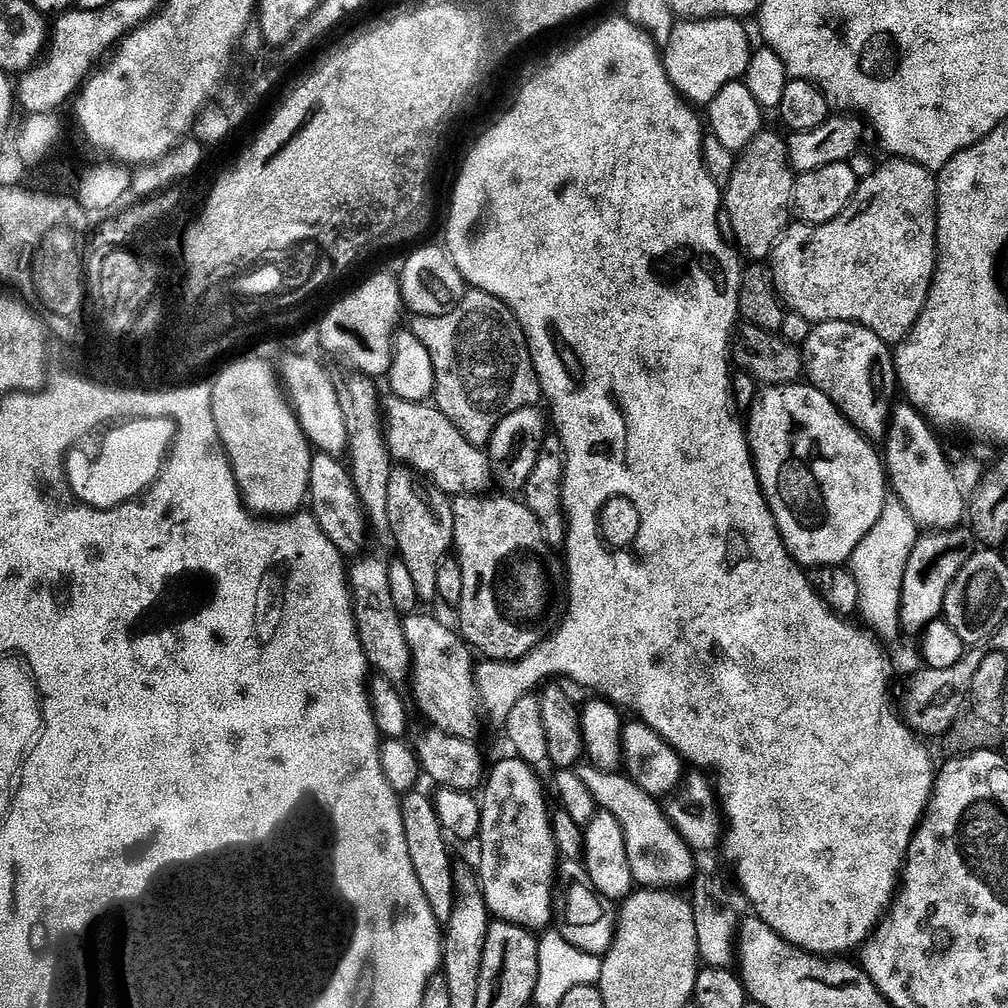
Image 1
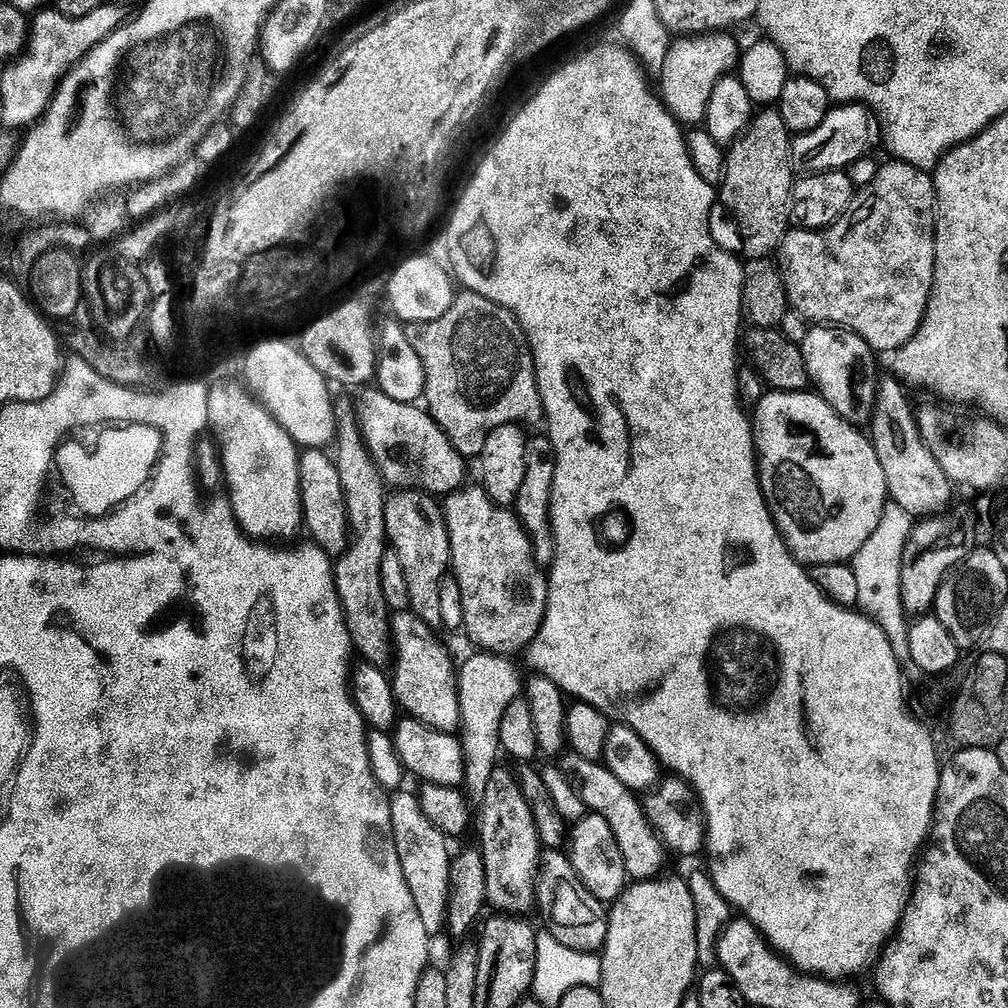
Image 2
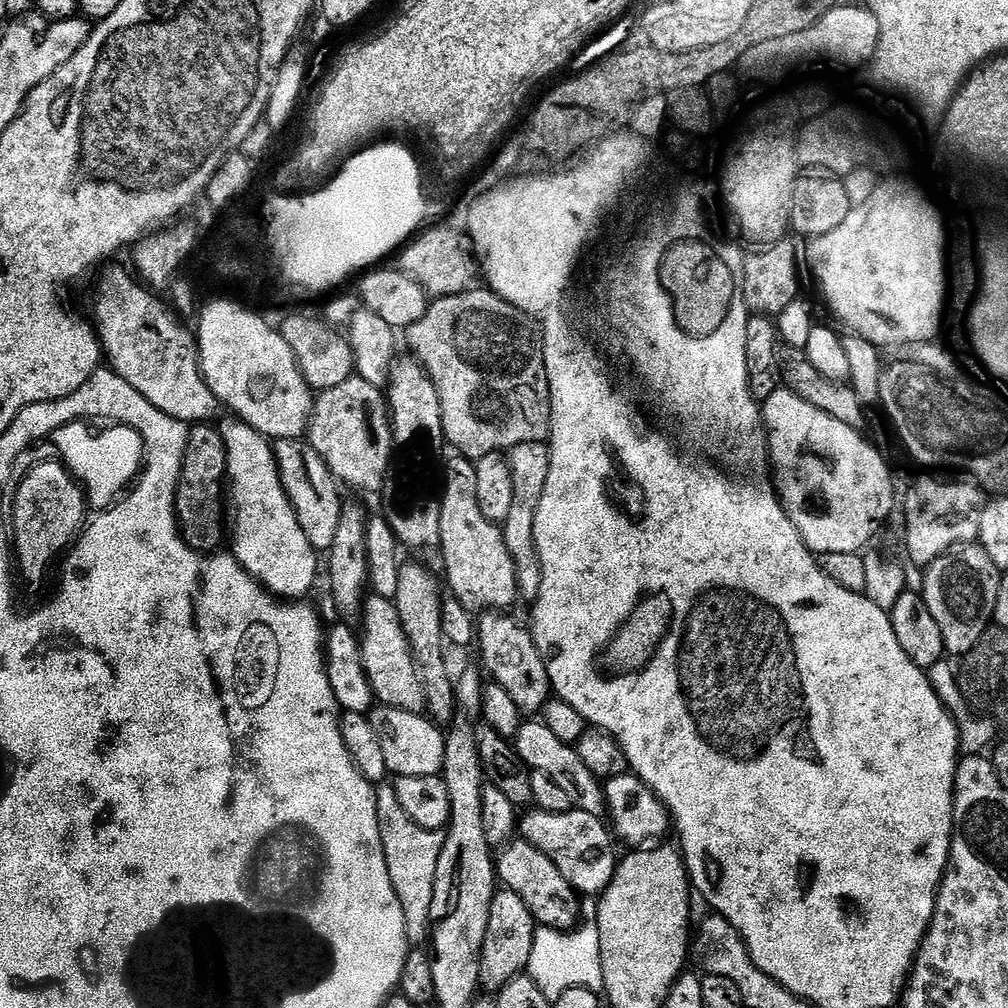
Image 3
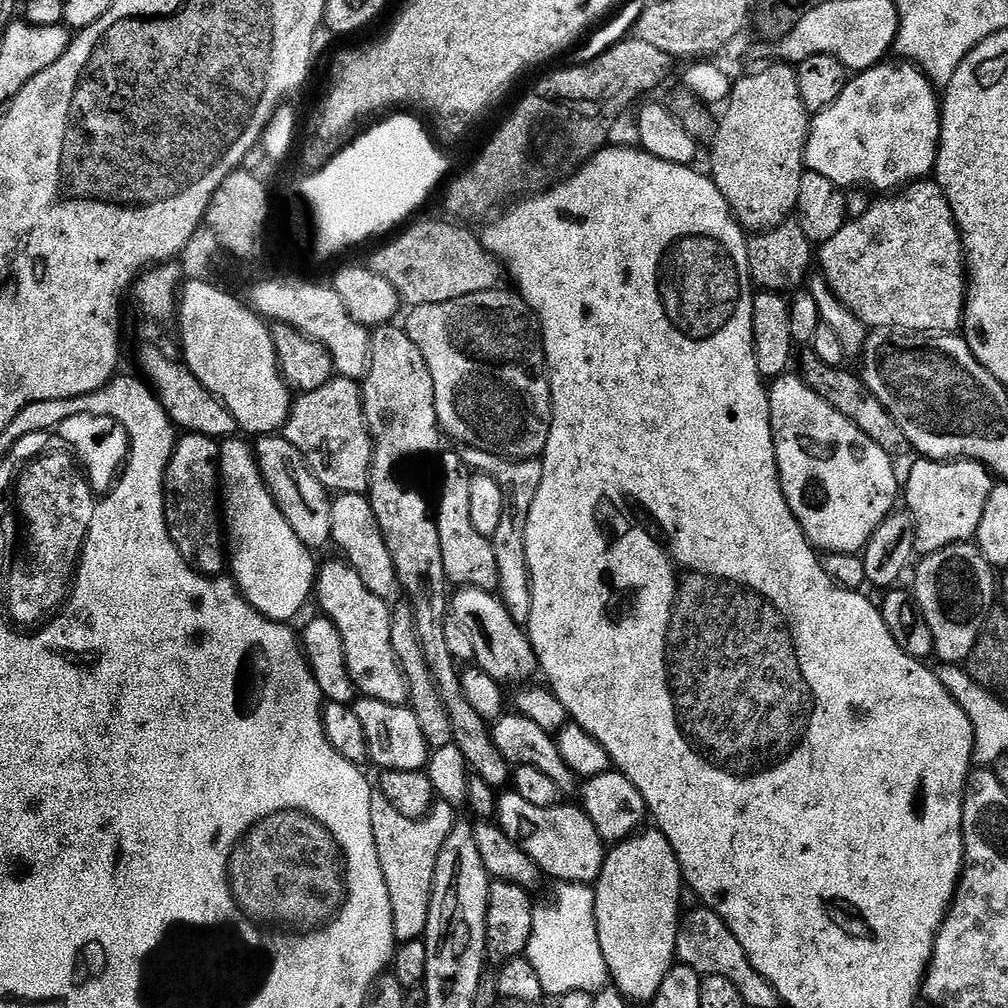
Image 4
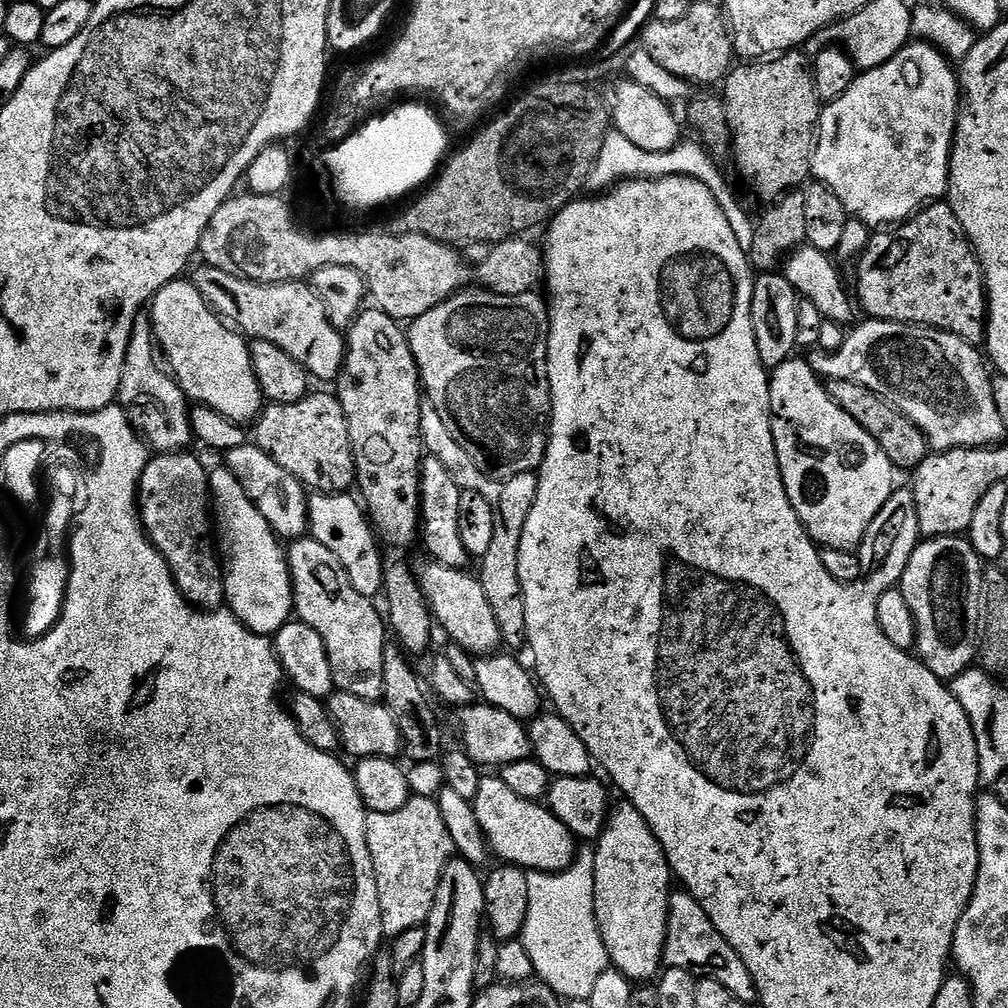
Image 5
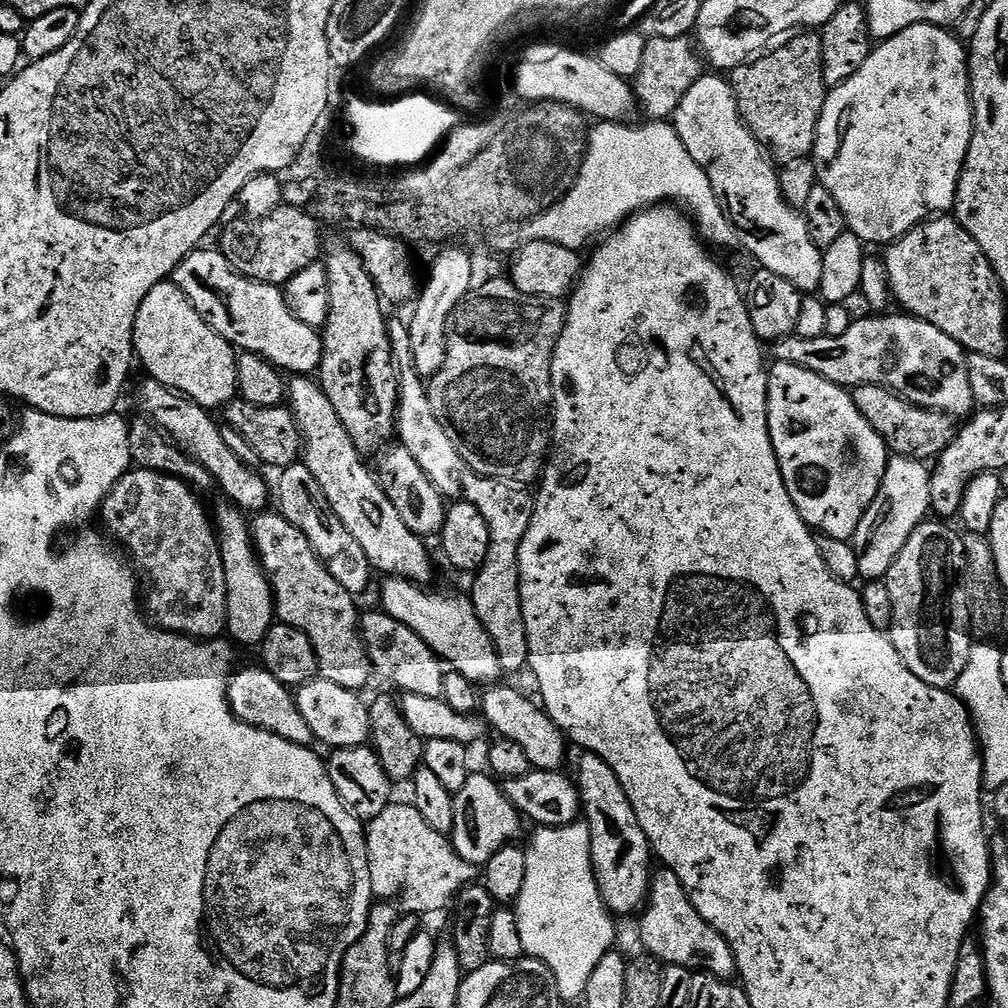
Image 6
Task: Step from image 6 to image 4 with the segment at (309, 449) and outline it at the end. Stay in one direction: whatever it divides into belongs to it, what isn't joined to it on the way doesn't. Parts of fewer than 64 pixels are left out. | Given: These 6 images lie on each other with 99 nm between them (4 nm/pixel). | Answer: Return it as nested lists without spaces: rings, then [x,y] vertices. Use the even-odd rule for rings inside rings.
[[[461,587],[457,596],[450,600],[450,616],[455,620],[474,646],[474,664],[484,674],[497,682],[523,685],[532,675],[537,675],[536,651],[528,641],[528,633],[521,625],[510,618],[504,601],[492,592],[483,592],[480,588]]]

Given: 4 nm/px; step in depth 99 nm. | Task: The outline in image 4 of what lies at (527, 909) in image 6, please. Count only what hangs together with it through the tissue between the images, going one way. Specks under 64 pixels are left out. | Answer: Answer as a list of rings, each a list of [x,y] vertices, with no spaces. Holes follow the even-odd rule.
[[[561,883],[556,901],[532,914],[532,937],[526,959],[532,964],[541,989],[557,998],[572,992],[597,993],[609,983],[608,967],[598,946],[596,929],[596,894],[591,887]]]

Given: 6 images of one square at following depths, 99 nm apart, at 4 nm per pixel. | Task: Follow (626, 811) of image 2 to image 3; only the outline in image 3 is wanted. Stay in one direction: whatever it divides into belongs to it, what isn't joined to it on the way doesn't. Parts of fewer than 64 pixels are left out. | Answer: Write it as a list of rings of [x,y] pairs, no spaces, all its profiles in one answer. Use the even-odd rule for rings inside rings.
[[[543,722],[521,723],[514,739],[514,747],[525,766],[532,772],[546,774],[556,786],[564,791],[569,805],[575,810],[602,818],[607,813],[601,781],[586,768],[575,747],[562,743],[547,724]]]

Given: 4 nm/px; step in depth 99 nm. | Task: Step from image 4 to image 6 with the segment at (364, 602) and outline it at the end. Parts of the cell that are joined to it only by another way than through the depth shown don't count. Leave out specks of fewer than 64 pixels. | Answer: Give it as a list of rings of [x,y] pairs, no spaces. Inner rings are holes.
[[[268,510],[257,515],[250,527],[256,555],[272,584],[279,623],[294,626],[310,638],[320,663],[319,675],[323,679],[338,682],[338,686],[346,686],[352,692],[364,690],[368,679],[374,676],[374,669],[364,645],[362,612],[356,609],[357,601],[320,561],[306,534],[284,516],[272,512]]]

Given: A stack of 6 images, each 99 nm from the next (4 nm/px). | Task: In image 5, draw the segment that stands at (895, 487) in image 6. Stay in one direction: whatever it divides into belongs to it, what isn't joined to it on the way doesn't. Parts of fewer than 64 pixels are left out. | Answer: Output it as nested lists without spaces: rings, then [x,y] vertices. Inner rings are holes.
[[[895,489],[882,510],[874,518],[874,522],[867,528],[867,533],[858,548],[860,569],[862,575],[849,585],[873,596],[879,600],[880,596],[891,591],[904,576],[909,558],[920,541],[920,523],[917,522],[917,506],[915,495],[908,489]]]

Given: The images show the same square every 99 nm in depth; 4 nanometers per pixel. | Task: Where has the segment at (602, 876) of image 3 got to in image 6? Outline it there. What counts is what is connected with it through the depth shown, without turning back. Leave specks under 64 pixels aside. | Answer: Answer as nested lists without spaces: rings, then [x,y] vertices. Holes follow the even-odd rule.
[[[469,775],[466,786],[455,793],[452,805],[454,822],[450,841],[466,862],[483,866],[490,862],[490,858],[494,858],[494,854],[498,854],[498,850],[519,841],[516,839],[520,836],[521,812],[508,800],[503,787],[491,775]]]

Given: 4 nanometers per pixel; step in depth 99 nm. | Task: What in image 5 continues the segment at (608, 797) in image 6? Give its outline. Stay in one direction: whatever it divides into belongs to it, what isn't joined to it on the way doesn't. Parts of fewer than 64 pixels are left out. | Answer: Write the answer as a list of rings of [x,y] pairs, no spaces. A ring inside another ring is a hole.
[[[620,802],[617,808],[615,805],[609,811],[607,825],[594,848],[592,873],[596,925],[600,927],[600,937],[608,951],[611,967],[633,982],[655,981],[662,972],[668,933],[668,897],[674,888],[674,873],[668,866],[658,838],[652,833],[652,827],[632,804]]]

